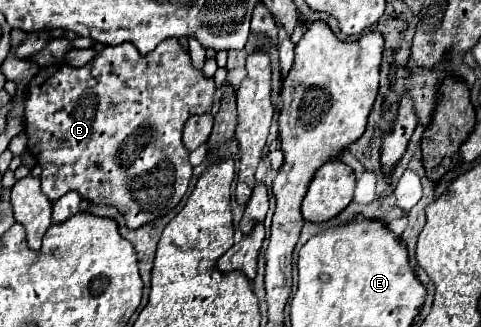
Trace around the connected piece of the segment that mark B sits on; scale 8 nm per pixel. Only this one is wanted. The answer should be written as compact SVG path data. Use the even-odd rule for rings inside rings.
M166 39L162 41L152 53L148 53L146 57L142 57L138 53L138 49L134 49L134 45L130 45L128 41L116 47L106 47L104 51L100 51L90 63L82 67L70 67L66 63L58 63L58 65L50 65L40 69L40 73L28 83L28 97L26 97L26 135L28 135L28 151L36 157L38 165L42 167L42 191L46 193L46 197L50 201L60 199L66 191L76 191L80 193L82 199L88 199L92 203L102 203L102 205L112 205L116 207L124 219L126 219L126 227L128 229L138 229L146 223L152 223L156 219L160 219L162 215L170 213L186 195L190 179L192 179L192 165L188 163L188 155L190 151L186 151L184 143L182 143L182 129L184 123L192 117L192 115L202 115L208 113L212 103L214 103L214 79L206 79L202 75L202 71L194 69L188 57L188 51L182 49L182 45L178 43L178 39Z

